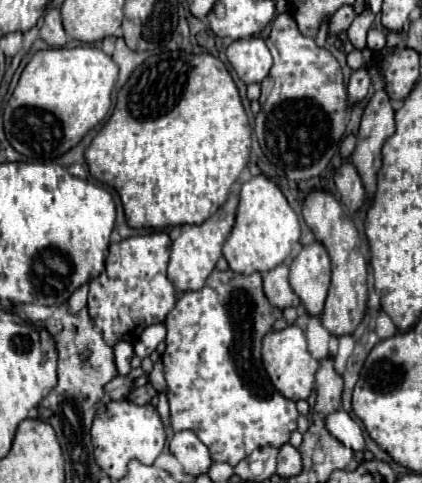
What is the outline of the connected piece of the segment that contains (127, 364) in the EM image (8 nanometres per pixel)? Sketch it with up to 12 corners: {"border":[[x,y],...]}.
{"border":[[127,341],[115,345],[115,361],[119,375],[131,371],[135,351]]}

